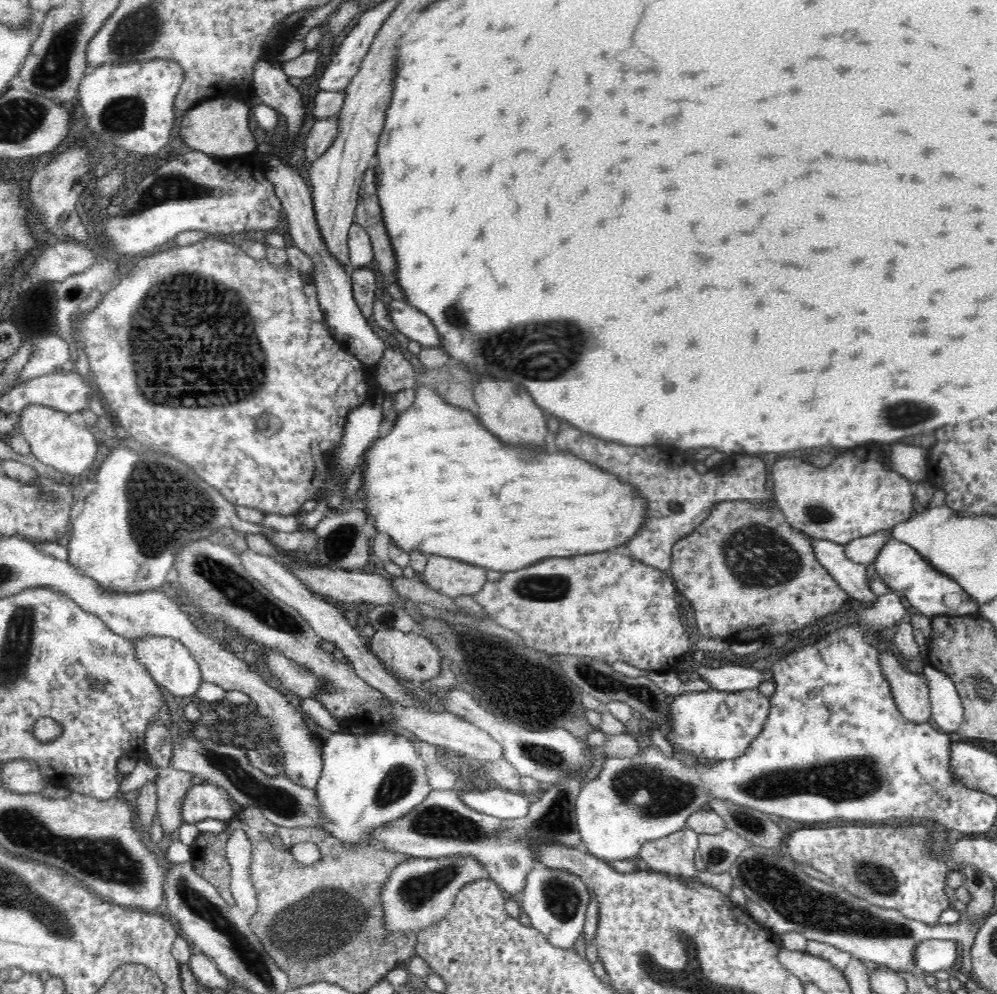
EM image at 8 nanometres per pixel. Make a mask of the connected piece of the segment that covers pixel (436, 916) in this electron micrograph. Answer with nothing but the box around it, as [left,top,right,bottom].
[380,856,490,934]

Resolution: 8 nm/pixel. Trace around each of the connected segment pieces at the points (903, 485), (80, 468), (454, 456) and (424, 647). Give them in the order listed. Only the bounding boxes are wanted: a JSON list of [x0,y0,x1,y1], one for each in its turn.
[[768,454,917,545],[19,406,98,474],[362,387,647,573],[367,629,442,684]]

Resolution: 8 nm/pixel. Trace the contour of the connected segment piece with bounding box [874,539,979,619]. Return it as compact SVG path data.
M895 539L886 542L874 560L874 568L878 578L890 590L904 596L929 619L940 615L972 615L979 609L979 605L969 599L968 593L955 580L940 574L919 552L904 542Z

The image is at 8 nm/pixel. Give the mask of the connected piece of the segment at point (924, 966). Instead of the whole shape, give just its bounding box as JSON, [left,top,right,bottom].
[913,940,958,972]

